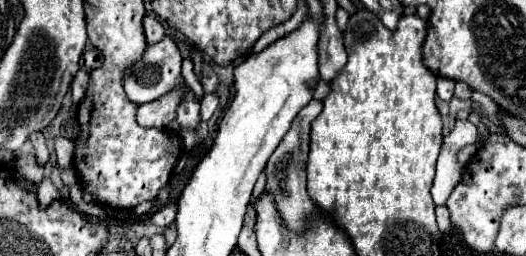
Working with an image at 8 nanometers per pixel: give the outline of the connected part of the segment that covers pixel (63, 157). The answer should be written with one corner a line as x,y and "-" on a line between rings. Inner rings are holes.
53,139
53,149
57,153
57,165
59,167
71,167
73,157
73,141
71,139

